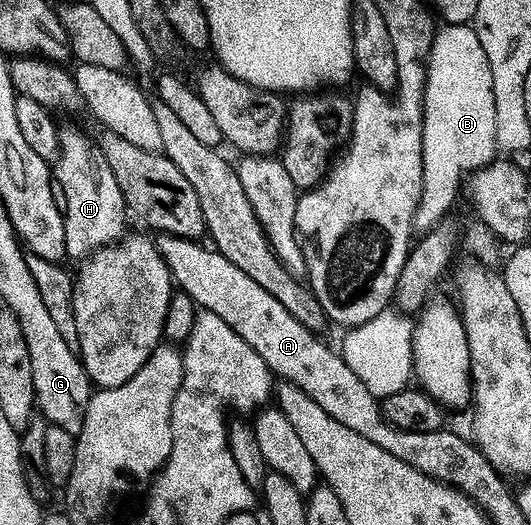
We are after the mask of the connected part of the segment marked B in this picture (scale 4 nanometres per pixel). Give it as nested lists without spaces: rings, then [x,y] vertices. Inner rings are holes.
[[[444,24],[432,40],[424,69],[422,194],[415,227],[426,233],[449,215],[466,177],[497,159],[494,82],[475,27]]]

